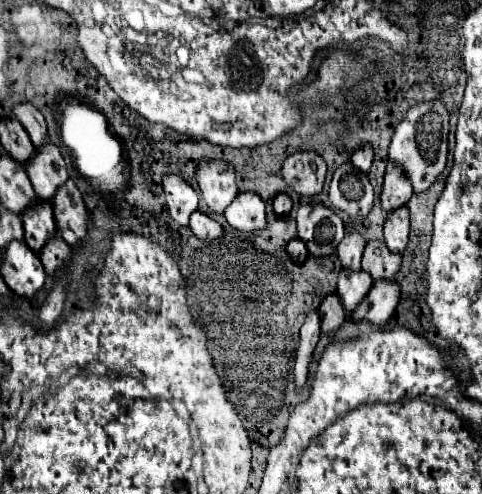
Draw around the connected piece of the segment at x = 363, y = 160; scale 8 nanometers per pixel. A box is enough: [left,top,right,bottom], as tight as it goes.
[351,145,373,173]

